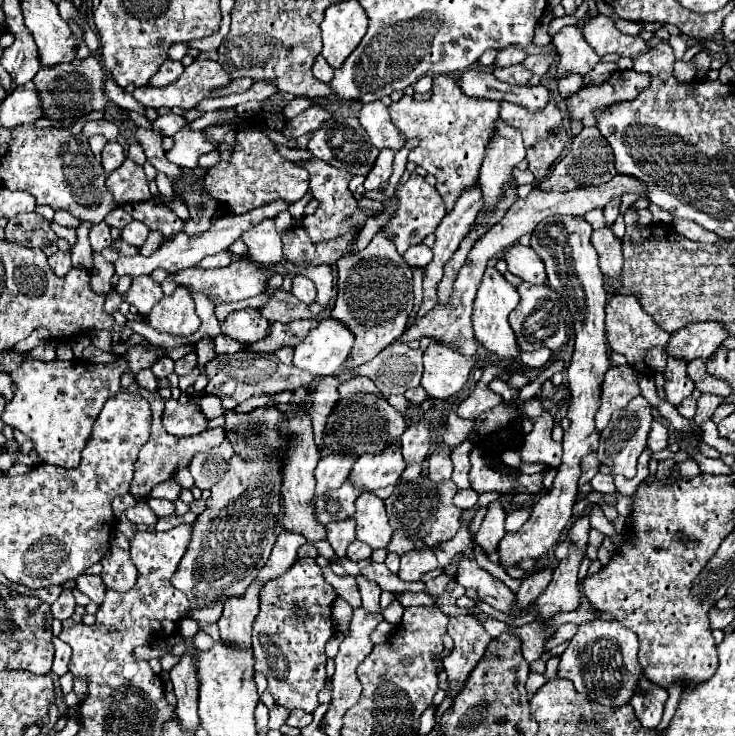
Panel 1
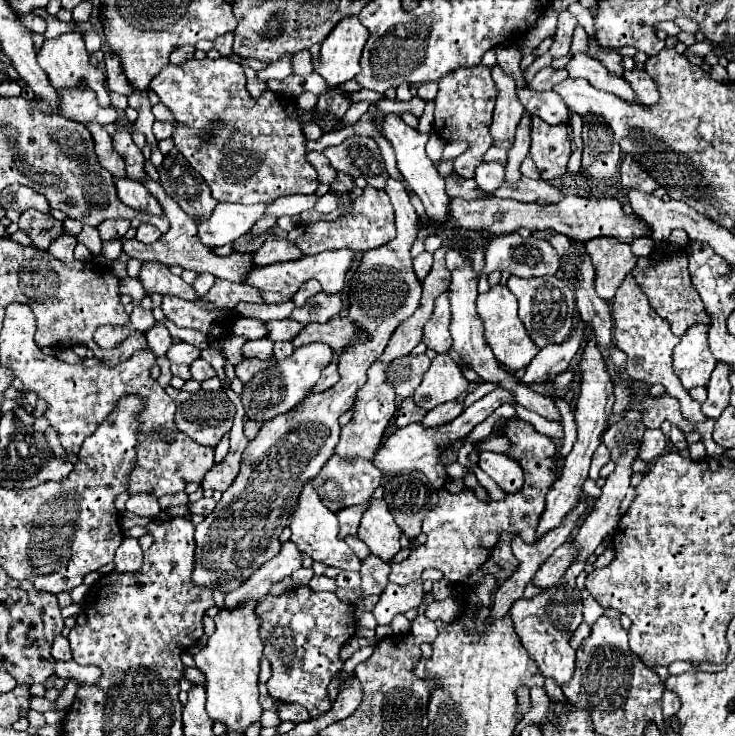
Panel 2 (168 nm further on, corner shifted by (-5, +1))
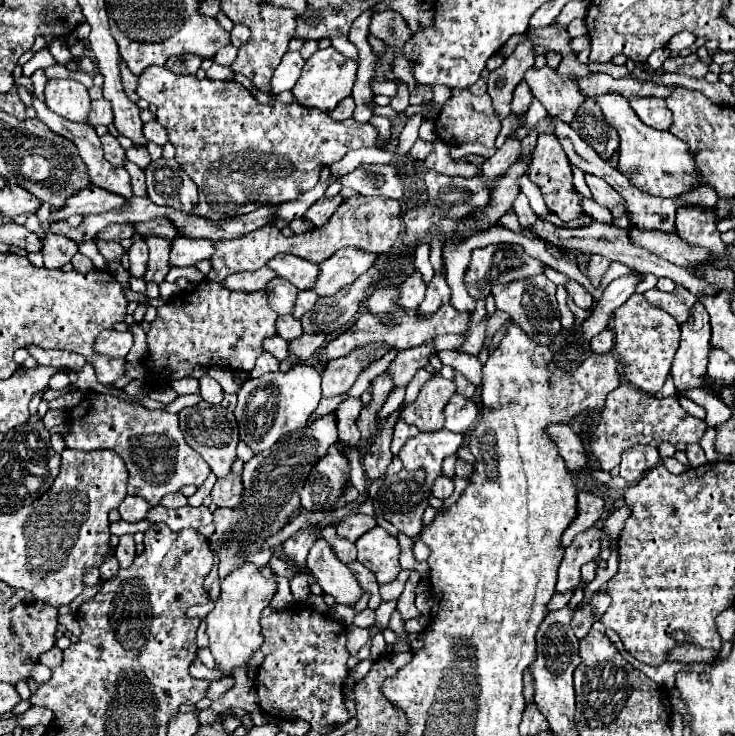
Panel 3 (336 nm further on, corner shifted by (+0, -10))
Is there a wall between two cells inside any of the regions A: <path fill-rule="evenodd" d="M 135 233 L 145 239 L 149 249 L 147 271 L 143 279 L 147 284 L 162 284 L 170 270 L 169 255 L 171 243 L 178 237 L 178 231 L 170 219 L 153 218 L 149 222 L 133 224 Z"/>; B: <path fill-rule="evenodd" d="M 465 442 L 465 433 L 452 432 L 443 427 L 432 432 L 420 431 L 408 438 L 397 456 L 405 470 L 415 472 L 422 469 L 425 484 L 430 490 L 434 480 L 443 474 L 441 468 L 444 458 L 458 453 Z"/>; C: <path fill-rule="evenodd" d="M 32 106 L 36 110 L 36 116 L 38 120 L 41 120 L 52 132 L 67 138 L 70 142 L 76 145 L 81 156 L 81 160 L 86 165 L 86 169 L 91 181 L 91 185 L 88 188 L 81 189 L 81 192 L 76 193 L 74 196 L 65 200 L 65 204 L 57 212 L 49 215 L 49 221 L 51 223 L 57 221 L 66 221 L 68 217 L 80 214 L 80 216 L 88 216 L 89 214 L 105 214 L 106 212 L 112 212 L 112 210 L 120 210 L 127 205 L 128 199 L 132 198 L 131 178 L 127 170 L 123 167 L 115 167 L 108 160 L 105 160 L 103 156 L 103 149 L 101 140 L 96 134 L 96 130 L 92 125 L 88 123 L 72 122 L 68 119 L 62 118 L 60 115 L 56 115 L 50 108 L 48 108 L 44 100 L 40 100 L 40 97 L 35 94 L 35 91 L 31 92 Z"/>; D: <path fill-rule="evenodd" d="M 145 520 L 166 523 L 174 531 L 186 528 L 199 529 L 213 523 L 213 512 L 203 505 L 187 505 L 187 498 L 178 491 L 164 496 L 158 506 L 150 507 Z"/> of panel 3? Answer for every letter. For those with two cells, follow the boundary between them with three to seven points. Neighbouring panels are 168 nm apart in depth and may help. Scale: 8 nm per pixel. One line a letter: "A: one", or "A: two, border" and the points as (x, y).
A: two, border (144, 238), (149, 235), (155, 235), (166, 238), (171, 242)
B: one
C: two, border (91, 185), (95, 184), (105, 190), (123, 195), (127, 199)
D: two, border (159, 505), (166, 508), (177, 508), (186, 505)

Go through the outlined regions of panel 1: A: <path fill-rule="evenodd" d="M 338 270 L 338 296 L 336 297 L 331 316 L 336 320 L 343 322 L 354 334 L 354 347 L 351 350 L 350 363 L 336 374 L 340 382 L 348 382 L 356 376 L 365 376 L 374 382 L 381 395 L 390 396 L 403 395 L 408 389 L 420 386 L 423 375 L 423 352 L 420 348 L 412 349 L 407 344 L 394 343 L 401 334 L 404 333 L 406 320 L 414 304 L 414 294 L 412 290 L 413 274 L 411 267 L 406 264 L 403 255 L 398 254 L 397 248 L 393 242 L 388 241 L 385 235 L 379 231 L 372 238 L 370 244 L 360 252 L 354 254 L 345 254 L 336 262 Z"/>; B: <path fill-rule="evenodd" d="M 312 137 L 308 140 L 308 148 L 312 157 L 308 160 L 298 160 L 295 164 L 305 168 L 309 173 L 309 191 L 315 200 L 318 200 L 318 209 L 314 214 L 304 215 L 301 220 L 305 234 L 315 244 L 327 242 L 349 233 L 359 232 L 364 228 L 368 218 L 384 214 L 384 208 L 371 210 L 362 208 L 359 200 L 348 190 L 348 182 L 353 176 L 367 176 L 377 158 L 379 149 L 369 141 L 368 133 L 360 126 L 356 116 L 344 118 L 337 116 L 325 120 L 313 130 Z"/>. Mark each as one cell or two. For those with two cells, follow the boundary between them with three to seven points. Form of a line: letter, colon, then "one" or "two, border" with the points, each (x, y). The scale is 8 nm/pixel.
A: two, border (390, 345), (386, 345), (368, 361), (346, 369)
B: two, border (312, 155), (336, 167), (345, 169), (353, 175)

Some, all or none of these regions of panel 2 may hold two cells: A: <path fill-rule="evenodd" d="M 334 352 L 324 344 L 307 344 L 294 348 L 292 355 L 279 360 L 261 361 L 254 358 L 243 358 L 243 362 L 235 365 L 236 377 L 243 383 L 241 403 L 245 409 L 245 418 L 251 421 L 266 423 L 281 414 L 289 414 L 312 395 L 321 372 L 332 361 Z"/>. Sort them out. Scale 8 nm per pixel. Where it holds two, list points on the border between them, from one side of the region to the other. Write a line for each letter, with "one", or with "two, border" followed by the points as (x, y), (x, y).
A: two, border (274, 360), (268, 368), (259, 370), (250, 380), (243, 384)

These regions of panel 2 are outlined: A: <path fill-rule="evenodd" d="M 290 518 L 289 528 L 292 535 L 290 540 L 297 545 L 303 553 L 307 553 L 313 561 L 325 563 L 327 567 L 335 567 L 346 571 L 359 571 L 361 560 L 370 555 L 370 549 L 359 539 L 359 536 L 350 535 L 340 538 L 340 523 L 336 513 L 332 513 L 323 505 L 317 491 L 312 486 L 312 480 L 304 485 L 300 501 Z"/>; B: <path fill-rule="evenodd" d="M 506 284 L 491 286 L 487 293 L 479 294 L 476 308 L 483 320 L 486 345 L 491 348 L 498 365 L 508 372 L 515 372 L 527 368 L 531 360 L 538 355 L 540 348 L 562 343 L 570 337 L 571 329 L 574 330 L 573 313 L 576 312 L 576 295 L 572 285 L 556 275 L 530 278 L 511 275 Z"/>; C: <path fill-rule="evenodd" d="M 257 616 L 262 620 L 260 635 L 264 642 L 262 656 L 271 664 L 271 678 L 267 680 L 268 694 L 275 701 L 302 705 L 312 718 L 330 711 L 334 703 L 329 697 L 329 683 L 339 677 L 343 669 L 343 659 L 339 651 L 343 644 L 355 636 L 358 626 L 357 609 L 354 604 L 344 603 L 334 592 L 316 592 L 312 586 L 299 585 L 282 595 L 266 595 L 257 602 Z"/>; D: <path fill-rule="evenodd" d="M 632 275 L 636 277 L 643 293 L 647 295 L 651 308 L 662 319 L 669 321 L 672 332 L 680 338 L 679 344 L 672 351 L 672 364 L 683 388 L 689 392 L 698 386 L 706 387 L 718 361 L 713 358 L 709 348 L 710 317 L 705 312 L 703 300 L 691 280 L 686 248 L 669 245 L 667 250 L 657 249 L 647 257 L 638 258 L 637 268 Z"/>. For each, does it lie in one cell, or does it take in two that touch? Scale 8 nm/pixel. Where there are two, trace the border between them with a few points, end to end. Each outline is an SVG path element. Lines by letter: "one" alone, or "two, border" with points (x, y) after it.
A: two, border (344, 538), (344, 542), (360, 560)
B: two, border (506, 285), (516, 298), (517, 313), (522, 325), (539, 348)
C: one
D: two, border (709, 324), (702, 322), (694, 323), (679, 337)

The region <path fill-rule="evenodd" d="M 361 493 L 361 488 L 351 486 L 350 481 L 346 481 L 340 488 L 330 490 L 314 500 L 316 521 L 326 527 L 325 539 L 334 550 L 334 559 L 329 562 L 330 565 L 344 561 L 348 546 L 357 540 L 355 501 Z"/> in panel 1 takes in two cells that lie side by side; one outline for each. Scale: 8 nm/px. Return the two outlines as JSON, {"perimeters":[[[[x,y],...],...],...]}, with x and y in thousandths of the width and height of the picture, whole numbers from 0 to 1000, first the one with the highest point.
{"perimeters":[[[[471,654],[463,663],[449,666],[441,674],[430,677],[427,679],[430,708],[442,716],[446,709],[468,708],[482,702],[483,681],[491,670],[491,663],[478,660],[476,654]]],[[[482,702],[473,704],[468,708],[446,709],[444,716],[444,734],[453,745],[453,762],[449,762],[449,768],[454,768],[456,764],[463,765],[472,758],[473,742],[486,734],[483,728],[484,708]]]]}

